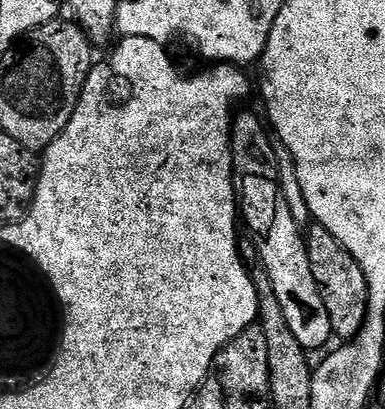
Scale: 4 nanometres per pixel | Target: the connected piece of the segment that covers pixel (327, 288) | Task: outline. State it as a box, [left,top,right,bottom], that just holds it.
[305,223,367,342]

